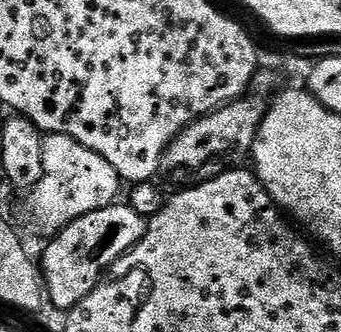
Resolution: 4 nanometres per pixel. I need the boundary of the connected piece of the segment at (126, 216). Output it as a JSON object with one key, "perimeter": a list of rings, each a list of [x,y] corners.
{"perimeter":[[[117,202],[102,210],[84,214],[55,233],[44,248],[42,271],[51,307],[71,310],[98,287],[104,273],[114,262],[125,256],[146,231],[145,217],[140,217],[128,204]]]}

